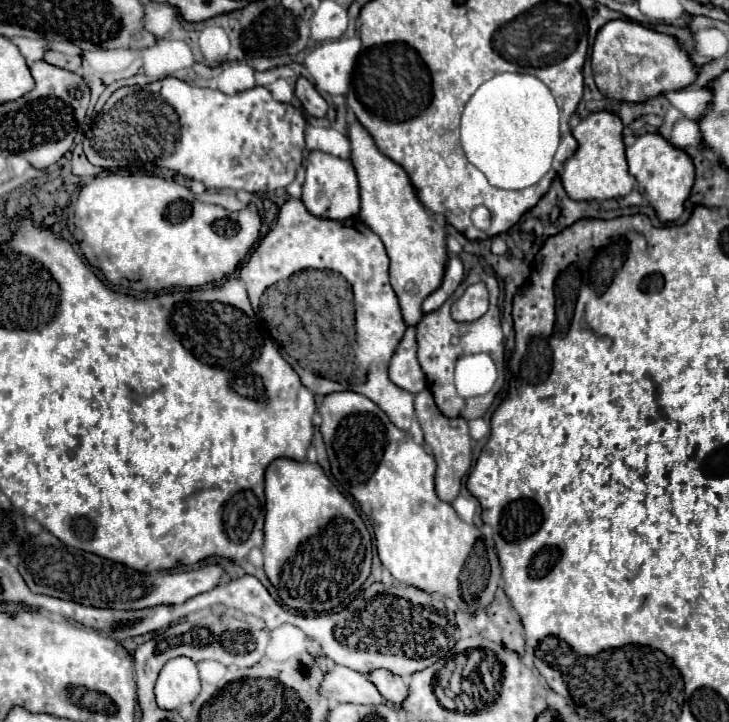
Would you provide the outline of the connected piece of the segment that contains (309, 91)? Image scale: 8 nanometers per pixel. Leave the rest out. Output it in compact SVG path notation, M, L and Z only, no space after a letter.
M305 77L297 79L297 83L295 83L295 95L301 101L303 109L311 117L325 117L327 115L327 101L319 95L319 91Z

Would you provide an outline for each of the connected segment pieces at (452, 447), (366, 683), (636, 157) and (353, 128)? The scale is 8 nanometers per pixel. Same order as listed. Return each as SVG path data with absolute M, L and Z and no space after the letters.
M423 389L421 393L417 393L417 395L413 397L413 403L411 403L411 427L409 427L407 431L409 431L409 435L413 437L415 443L419 443L429 455L432 455L424 445L423 431L425 431L425 443L431 445L433 457L435 457L435 461L437 461L437 473L435 473L435 489L437 489L437 495L439 495L439 499L451 503L451 501L459 495L461 479L463 479L463 475L465 475L465 473L469 471L469 467L471 467L471 437L469 437L467 421L465 421L465 419L459 419L459 417L455 417L455 419L445 417L445 415L437 409L431 391L429 391L429 389Z
M335 665L325 673L319 693L333 703L385 703L367 675L343 665Z
M659 133L641 135L631 147L627 147L629 173L637 179L641 195L653 205L661 221L677 221L683 215L683 205L691 193L695 181L695 167L691 157L663 139Z
M359 121L349 123L347 133L351 143L351 163L357 171L359 193L361 193L359 217L371 231L375 231L381 237L387 249L387 255L391 259L391 267L389 267L391 285L399 299L403 321L407 325L417 325L419 319L423 317L421 311L423 299L429 293L433 293L443 279L445 261L447 261L445 229L437 225L433 215L427 213L405 169L377 149L373 137Z

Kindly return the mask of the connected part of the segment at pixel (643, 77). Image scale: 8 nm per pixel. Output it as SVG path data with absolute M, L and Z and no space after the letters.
M625 19L609 21L599 29L593 43L591 67L599 91L609 99L627 103L643 103L667 91L679 91L699 75L697 65L675 37Z

